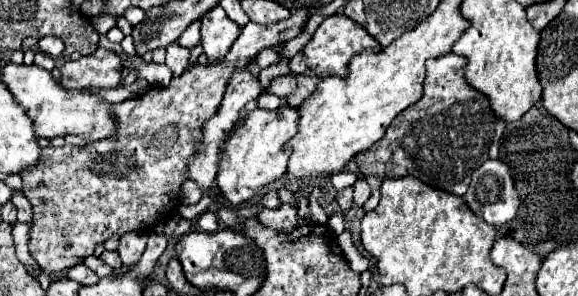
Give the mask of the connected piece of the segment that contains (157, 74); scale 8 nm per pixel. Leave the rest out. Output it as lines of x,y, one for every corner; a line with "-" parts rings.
128,58
128,70
136,70
138,72
138,78
144,78
148,80
152,86
157,84
159,86
168,86
170,80
173,78
172,71
165,64
146,64
142,58

